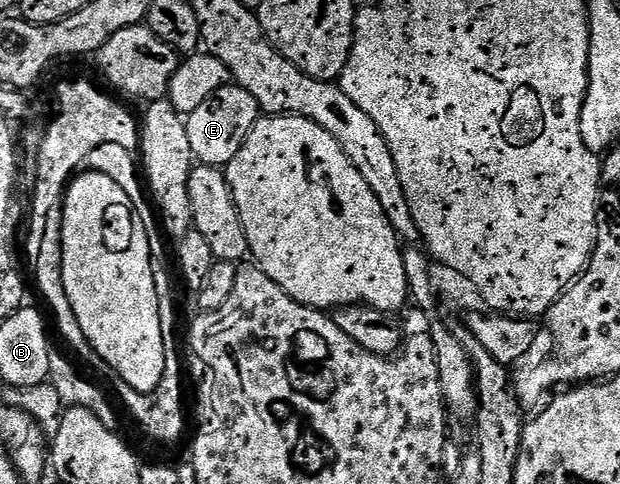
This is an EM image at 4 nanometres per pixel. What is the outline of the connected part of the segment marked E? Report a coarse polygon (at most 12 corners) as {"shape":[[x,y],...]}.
{"shape":[[235,85],[186,117],[193,160],[227,168],[261,117]]}

